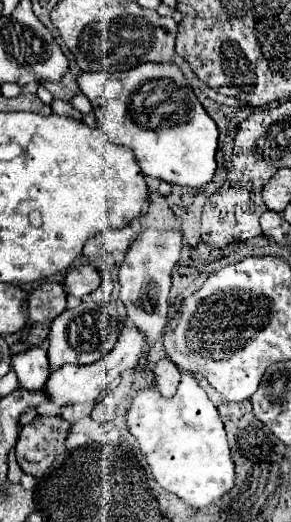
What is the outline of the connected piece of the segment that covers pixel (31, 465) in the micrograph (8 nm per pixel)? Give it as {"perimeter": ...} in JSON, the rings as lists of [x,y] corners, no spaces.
{"perimeter":[[[38,415],[30,425],[24,425],[16,443],[16,459],[22,471],[42,477],[54,459],[66,451],[64,441],[68,429],[70,425],[62,417]]]}

